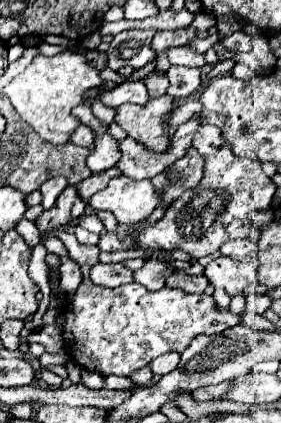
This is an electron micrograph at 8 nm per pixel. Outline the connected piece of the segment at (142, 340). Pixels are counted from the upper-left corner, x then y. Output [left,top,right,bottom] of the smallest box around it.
[62,237,242,377]

